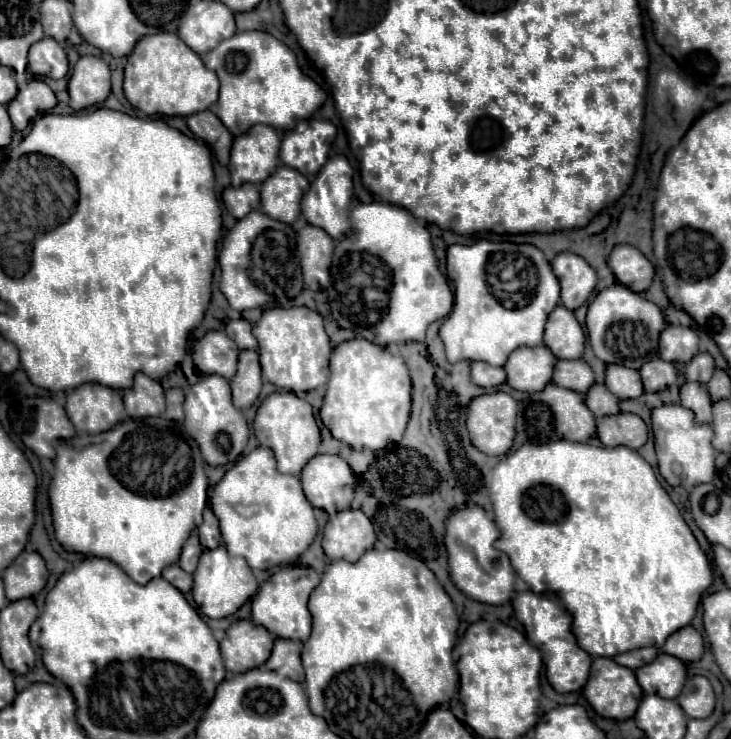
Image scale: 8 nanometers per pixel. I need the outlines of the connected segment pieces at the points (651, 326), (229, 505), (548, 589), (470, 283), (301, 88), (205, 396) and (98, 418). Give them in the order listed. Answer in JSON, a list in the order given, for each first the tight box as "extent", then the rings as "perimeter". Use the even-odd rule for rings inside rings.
[{"extent":[586,283,664,369],"perimeter":[[[618,283],[602,289],[586,315],[586,329],[596,357],[604,363],[626,365],[630,369],[640,369],[650,357],[658,357],[658,335],[664,325],[664,315],[654,303]]]},{"extent":[210,447,318,569],"perimeter":[[[266,447],[254,449],[224,473],[222,481],[212,487],[210,507],[220,521],[228,553],[244,557],[252,569],[294,563],[318,533],[314,509],[302,493],[300,479],[280,473],[274,453]]]},{"extent":[490,441,712,657],"perimeter":[[[554,441],[546,445],[522,445],[516,451],[508,453],[492,471],[492,485],[490,485],[490,499],[494,505],[496,525],[500,529],[500,539],[494,543],[496,549],[504,551],[516,573],[528,583],[534,593],[556,593],[566,609],[570,609],[574,617],[574,635],[578,637],[578,645],[586,649],[594,657],[614,657],[618,653],[640,649],[640,647],[662,647],[670,633],[690,625],[700,605],[702,593],[712,583],[712,569],[708,559],[698,545],[696,537],[692,535],[690,527],[682,519],[678,507],[672,503],[670,495],[658,483],[652,467],[630,447],[594,447],[588,443],[572,443],[572,441]]]},{"extent":[440,239,560,367],"perimeter":[[[478,239],[472,245],[450,245],[446,251],[446,273],[454,285],[454,307],[446,321],[440,325],[440,339],[446,347],[450,363],[458,361],[486,361],[488,365],[502,367],[506,357],[522,345],[540,345],[548,315],[560,303],[560,285],[554,277],[544,253],[530,244],[513,244]],[[496,252],[517,252],[534,261],[538,269],[538,287],[532,301],[522,309],[504,309],[490,293],[484,267],[489,256]]]},{"extent":[204,31,326,135],"perimeter":[[[238,31],[206,53],[204,65],[220,79],[220,99],[214,105],[214,113],[232,135],[246,133],[246,129],[256,123],[290,131],[300,119],[308,119],[326,101],[326,93],[300,71],[296,55],[264,31]]]},{"extent":[184,375,248,465],"perimeter":[[[206,375],[196,385],[188,387],[184,411],[186,411],[184,429],[190,433],[190,437],[194,437],[194,441],[198,441],[200,453],[206,463],[228,465],[238,459],[238,455],[248,443],[248,423],[242,411],[232,405],[230,385],[224,377]]]},{"extent":[66,383,122,433],"perimeter":[[[84,383],[68,393],[66,413],[78,433],[102,433],[120,423],[122,393],[98,383]]]}]

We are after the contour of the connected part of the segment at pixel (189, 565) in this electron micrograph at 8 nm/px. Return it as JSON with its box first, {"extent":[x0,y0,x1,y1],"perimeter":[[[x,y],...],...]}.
{"extent":[178,531,202,573],"perimeter":[[[194,531],[194,533],[190,535],[190,539],[186,541],[184,549],[182,549],[182,555],[180,555],[178,565],[180,565],[186,573],[194,573],[200,555],[202,555],[202,547],[200,547],[200,543],[198,543],[198,533]]]}

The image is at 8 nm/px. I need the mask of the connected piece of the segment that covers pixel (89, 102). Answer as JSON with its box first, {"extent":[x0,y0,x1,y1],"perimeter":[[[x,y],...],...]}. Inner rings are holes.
{"extent":[68,55,110,111],"perimeter":[[[92,55],[80,57],[72,69],[68,91],[74,111],[102,103],[110,95],[110,67]]]}

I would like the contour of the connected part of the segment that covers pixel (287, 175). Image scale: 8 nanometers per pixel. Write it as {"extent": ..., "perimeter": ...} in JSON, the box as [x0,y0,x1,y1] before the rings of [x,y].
{"extent":[262,165,308,223],"perimeter":[[[280,165],[262,185],[262,211],[276,221],[294,223],[300,215],[300,199],[308,189],[304,177],[286,165]]]}

